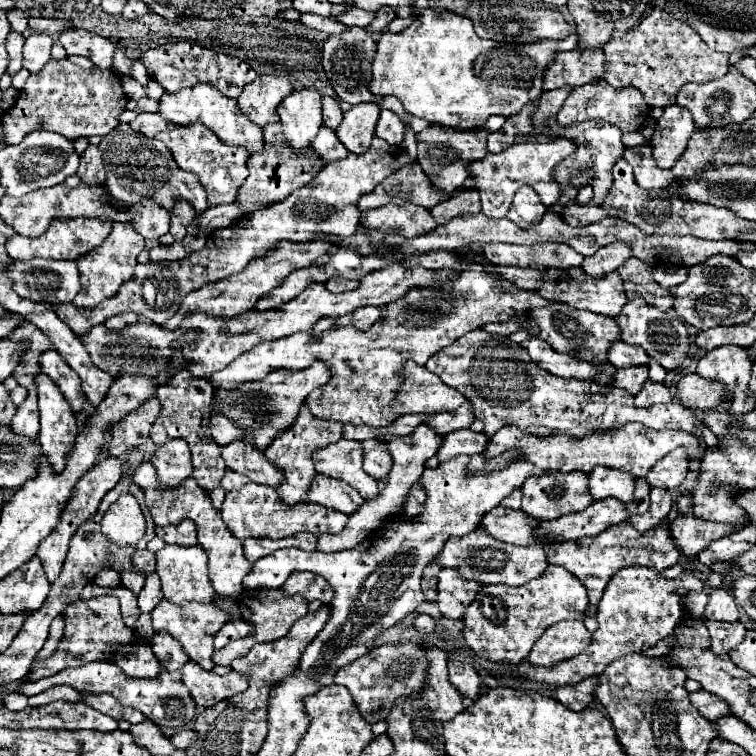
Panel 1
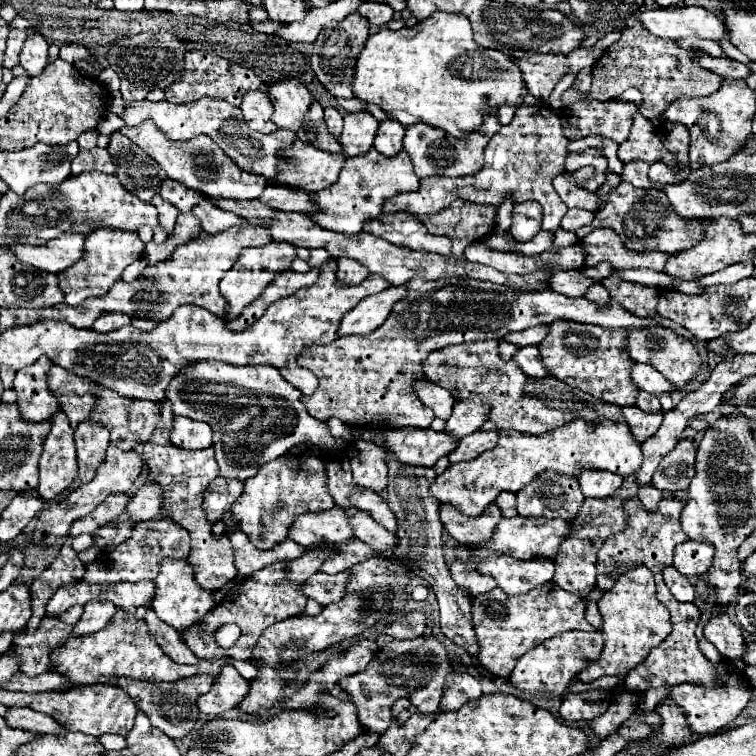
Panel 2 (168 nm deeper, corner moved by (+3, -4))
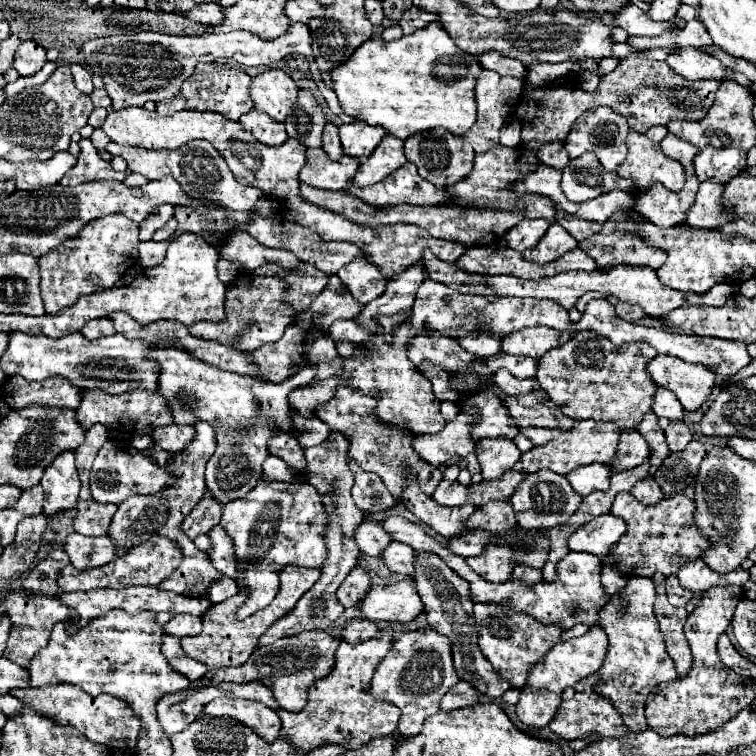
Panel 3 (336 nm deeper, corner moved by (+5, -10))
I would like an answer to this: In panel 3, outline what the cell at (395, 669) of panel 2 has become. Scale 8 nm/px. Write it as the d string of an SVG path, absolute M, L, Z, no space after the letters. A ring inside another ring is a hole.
M421 628L415 632L403 634L393 642L389 654L377 666L377 672L369 684L369 694L381 700L393 702L401 710L399 734L409 738L417 736L423 728L425 718L433 716L439 710L439 702L457 684L457 670L453 668L451 644L435 628Z

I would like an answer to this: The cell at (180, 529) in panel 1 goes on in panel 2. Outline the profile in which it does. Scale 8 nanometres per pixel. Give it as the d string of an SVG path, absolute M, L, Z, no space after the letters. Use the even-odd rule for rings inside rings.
M147 520L139 522L133 530L133 536L119 544L111 554L105 554L101 560L85 566L83 580L89 584L115 584L115 582L139 582L154 580L159 572L163 558L185 560L189 554L189 534L187 530L175 526L171 520Z

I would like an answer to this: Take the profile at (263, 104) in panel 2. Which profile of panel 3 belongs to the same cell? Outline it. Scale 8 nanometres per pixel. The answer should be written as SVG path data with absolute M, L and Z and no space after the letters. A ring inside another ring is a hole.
M249 110L239 118L241 126L253 134L255 140L267 144L267 146L277 146L287 140L285 124L277 124L273 118L269 118L265 112L259 110Z

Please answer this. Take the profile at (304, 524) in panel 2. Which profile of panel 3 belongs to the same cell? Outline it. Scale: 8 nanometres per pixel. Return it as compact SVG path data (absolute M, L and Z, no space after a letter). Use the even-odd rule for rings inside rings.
M361 522L357 526L357 532L353 532L353 540L357 540L357 546L367 556L379 556L383 548L391 542L387 532L377 522Z

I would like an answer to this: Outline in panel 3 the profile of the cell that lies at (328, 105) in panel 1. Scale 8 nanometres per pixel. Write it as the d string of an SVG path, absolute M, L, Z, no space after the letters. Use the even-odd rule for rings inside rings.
M325 124L323 132L323 150L331 160L339 160L343 156L343 148L339 142L339 128L335 124Z

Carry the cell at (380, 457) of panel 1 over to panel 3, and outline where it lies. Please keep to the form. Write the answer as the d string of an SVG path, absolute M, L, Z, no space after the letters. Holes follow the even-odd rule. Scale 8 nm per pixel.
M349 460L349 468L355 476L355 484L353 484L353 500L357 504L359 510L369 512L369 514L377 514L385 508L395 506L393 496L389 494L389 490L385 488L383 480L373 474L373 472L365 472L355 460Z

